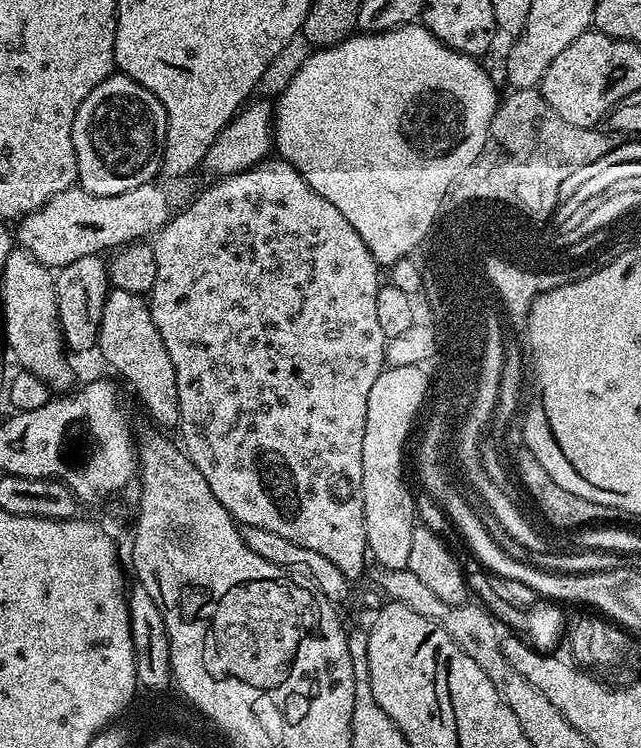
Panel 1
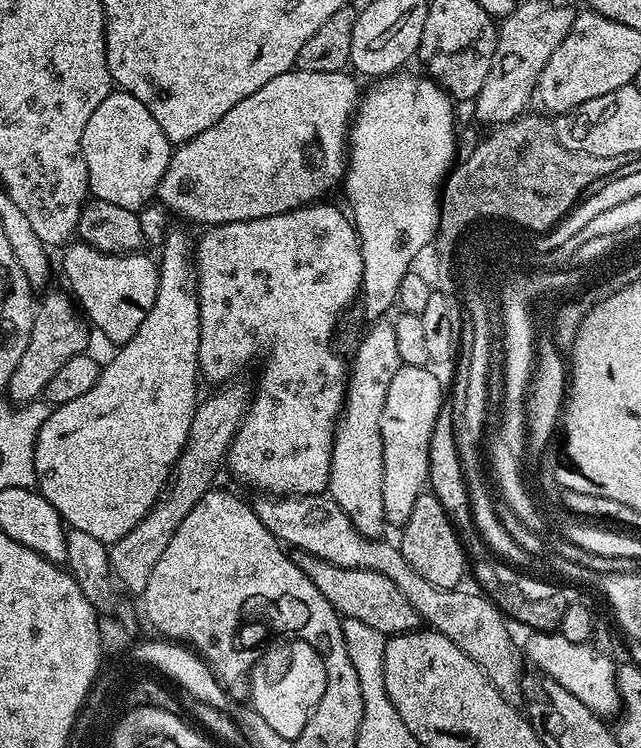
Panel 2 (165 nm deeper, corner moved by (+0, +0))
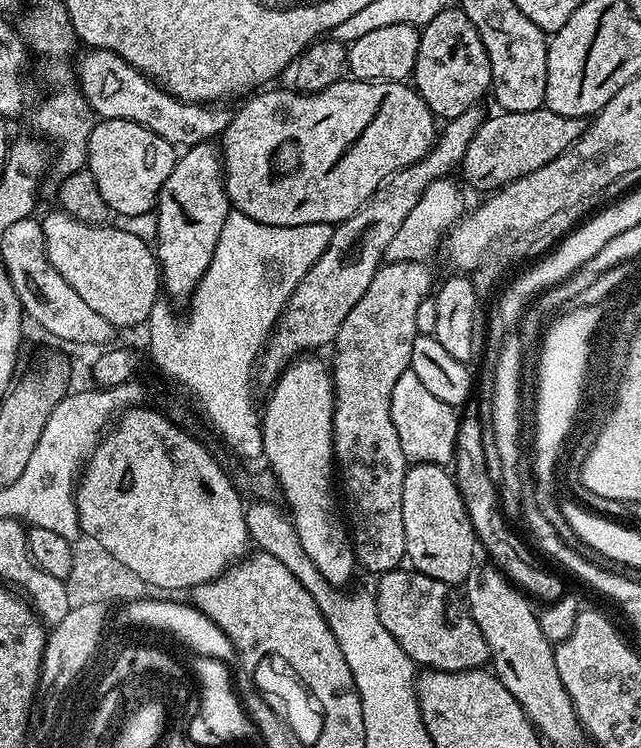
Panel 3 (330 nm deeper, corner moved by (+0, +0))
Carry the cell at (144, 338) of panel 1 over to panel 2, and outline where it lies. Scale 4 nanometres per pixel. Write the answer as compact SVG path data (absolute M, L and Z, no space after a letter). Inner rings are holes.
M72 242L63 249L64 252L64 276L72 287L74 300L82 309L87 323L93 329L95 327L112 346L123 346L127 340L138 334L138 326L142 326L142 318L154 306L154 298L158 294L158 278L160 269L157 261L148 256L140 256L139 251L121 254L119 252L103 252L83 242Z

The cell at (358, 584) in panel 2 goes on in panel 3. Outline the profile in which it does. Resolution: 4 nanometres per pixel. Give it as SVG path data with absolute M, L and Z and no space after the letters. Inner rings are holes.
M401 566L385 572L374 587L374 599L382 626L394 634L394 642L406 650L412 663L433 672L461 672L489 663L486 638L463 607L452 601L453 585Z

